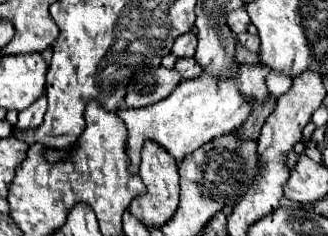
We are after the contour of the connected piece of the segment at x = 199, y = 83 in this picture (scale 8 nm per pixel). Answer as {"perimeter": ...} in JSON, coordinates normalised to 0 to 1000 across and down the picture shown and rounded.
{"perimeter":[[[732,275],[726,335],[665,343],[628,318],[561,335],[494,436],[439,462],[366,462],[360,496],[390,547],[384,657],[396,674],[396,733],[421,733],[427,631],[439,597],[482,606],[537,674],[537,691],[549,691],[567,657],[640,606],[646,589],[713,564],[713,538],[726,538],[726,521],[750,504],[750,479],[762,479],[762,436],[774,419],[811,419],[811,403],[823,403],[805,352],[817,309],[823,292],[805,275]]]}

